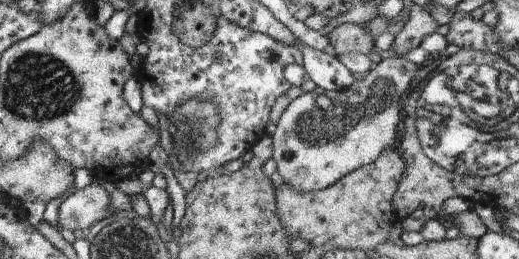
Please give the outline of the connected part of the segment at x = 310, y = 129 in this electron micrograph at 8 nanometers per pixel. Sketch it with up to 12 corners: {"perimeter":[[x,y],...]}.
{"perimeter":[[383,59],[281,113],[283,184],[323,190],[394,147],[418,65]]}

